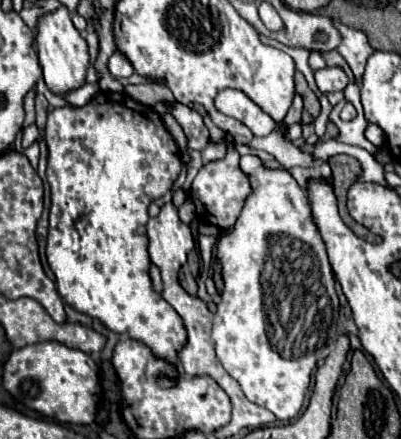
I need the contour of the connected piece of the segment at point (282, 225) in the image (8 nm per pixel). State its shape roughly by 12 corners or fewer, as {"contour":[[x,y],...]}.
{"contour":[[241,157],[213,345],[293,419],[339,313],[307,193]]}

